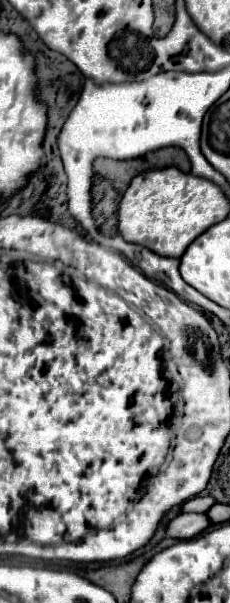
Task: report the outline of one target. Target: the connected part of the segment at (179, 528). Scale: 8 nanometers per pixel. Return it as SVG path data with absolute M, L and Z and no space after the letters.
M180 513L168 525L168 535L176 539L192 539L198 533L206 531L212 525L208 515L204 513Z

